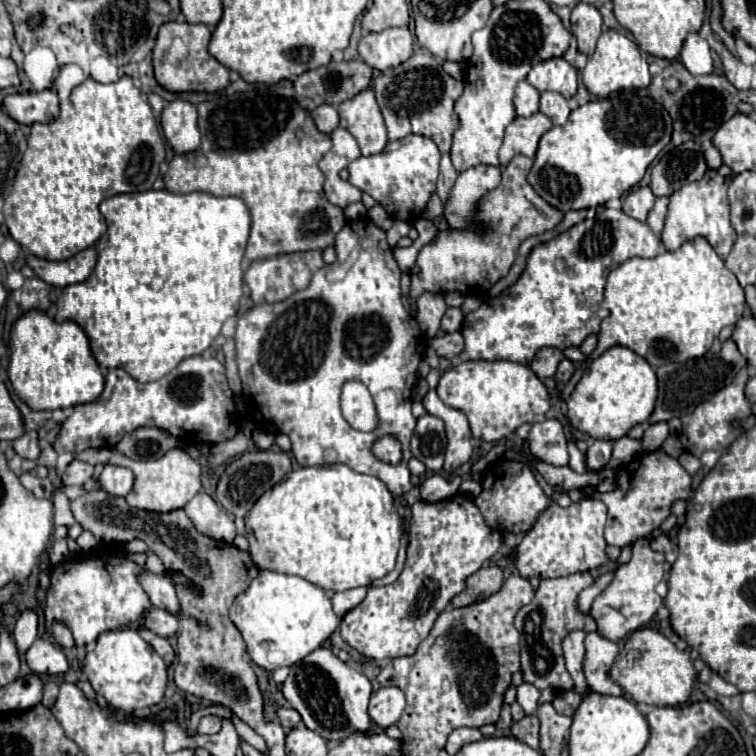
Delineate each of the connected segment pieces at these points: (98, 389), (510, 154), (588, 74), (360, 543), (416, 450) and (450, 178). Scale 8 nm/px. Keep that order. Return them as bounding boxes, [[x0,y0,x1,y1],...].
[[8,310,104,410],[500,112,552,168],[582,30,650,98],[246,464,402,592],[412,414,446,472],[438,154,458,202]]

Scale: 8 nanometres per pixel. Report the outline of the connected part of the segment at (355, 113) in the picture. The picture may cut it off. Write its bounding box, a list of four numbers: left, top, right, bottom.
[338,88,388,156]

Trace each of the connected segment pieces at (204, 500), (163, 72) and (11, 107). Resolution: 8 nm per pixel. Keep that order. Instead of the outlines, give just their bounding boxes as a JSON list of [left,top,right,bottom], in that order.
[[184,492,236,542],[154,22,230,92],[4,88,58,124]]

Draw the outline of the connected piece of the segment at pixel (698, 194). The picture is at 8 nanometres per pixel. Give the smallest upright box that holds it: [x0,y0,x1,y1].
[660,170,736,258]

